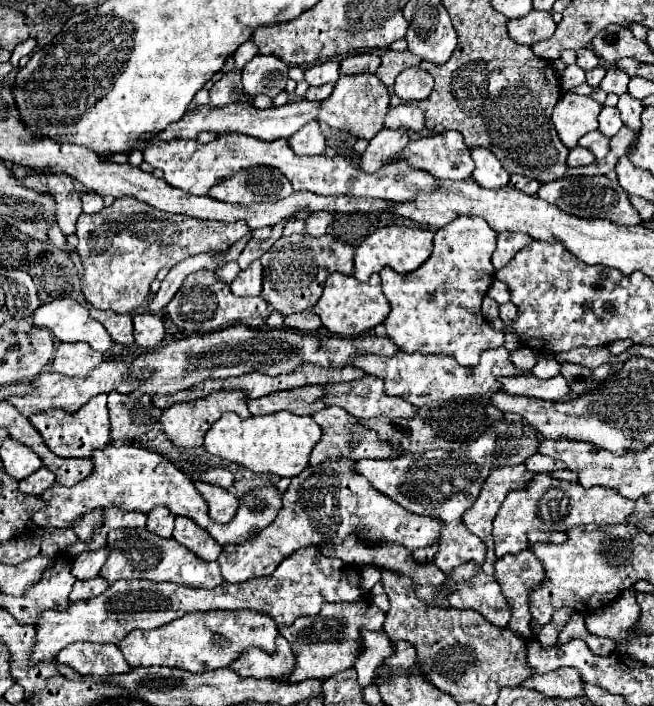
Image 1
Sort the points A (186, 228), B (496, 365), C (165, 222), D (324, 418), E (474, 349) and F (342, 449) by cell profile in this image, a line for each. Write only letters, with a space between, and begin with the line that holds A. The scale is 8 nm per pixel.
A C
B
D F
E

